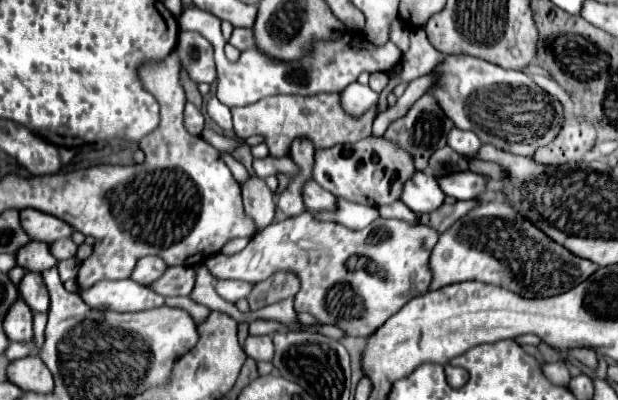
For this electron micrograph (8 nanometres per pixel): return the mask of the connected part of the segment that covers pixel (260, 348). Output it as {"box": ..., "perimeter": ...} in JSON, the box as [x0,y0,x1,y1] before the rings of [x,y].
{"box":[245,336,273,360],"perimeter":[[[247,336],[245,340],[245,354],[253,360],[267,360],[273,358],[273,342],[271,336]]]}

